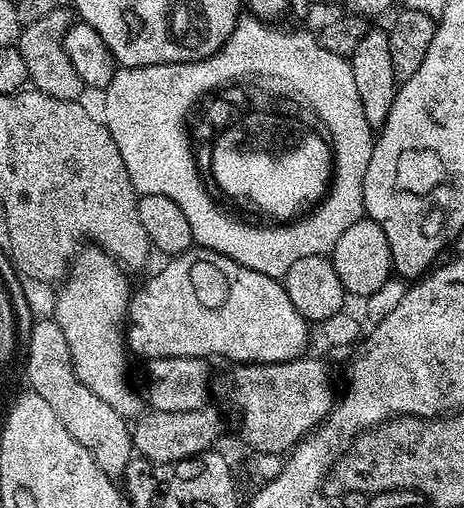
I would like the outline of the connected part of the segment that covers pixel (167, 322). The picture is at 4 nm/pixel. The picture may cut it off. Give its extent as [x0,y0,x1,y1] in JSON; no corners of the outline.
[124,246,308,364]

